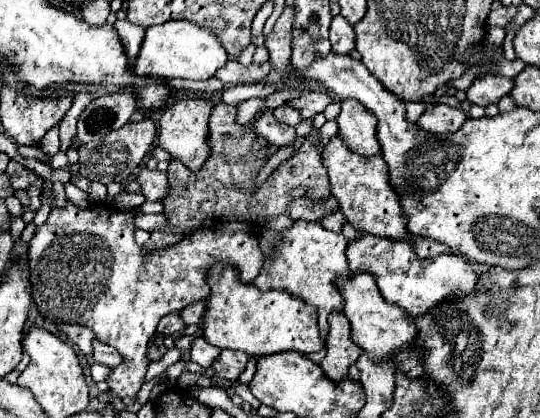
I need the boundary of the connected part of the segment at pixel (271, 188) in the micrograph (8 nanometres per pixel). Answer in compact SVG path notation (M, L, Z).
M219 102L211 116L209 116L209 142L211 142L211 158L203 164L203 168L195 174L187 170L181 162L171 162L167 170L169 178L169 196L163 198L165 206L165 216L167 216L167 226L165 228L155 228L149 230L151 238L143 246L147 254L165 250L167 246L173 246L183 240L187 232L193 232L197 228L217 228L219 224L225 222L225 218L233 220L253 220L251 222L251 232L259 232L265 218L285 214L291 198L289 192L297 186L307 188L307 196L313 200L327 198L331 194L329 182L327 182L327 168L321 162L321 152L319 148L307 138L303 146L297 150L297 154L281 164L269 178L267 182L253 190L255 176L263 168L267 160L267 148L259 152L251 152L251 144L255 134L245 132L245 126L235 124L235 112L237 108L227 106Z

